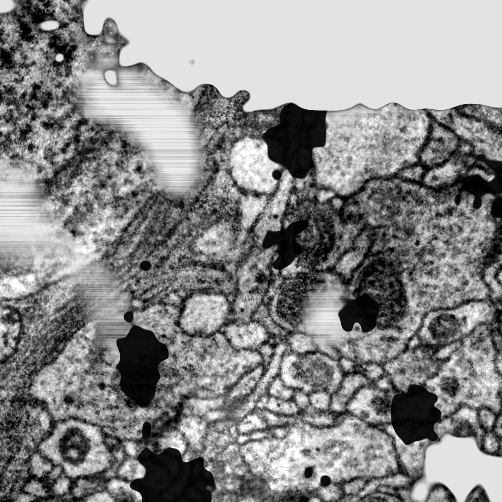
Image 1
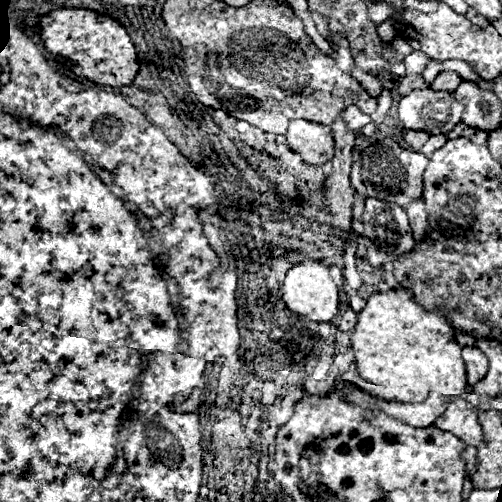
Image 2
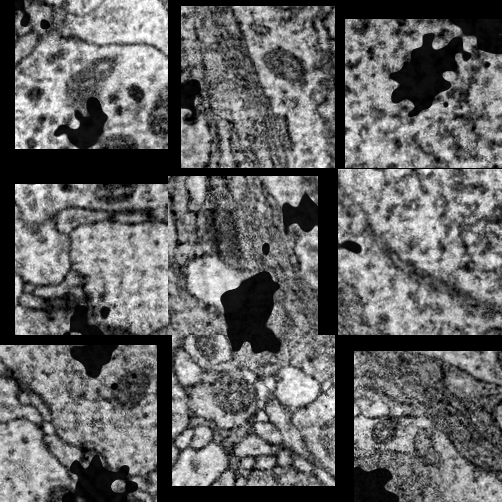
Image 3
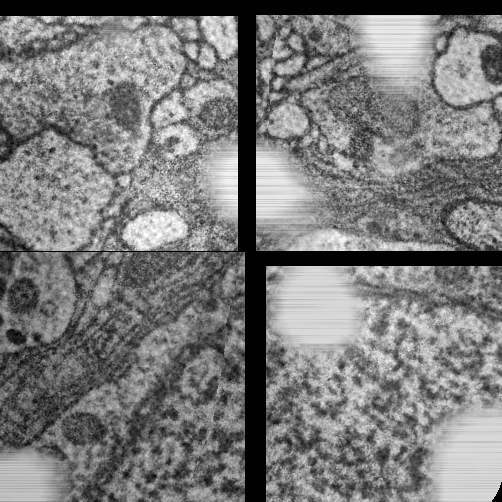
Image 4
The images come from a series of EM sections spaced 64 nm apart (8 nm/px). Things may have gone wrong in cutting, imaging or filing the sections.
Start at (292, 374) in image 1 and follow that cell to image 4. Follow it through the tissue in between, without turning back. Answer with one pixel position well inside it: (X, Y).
(218, 23)

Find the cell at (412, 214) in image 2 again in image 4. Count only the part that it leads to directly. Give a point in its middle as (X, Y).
(171, 109)

